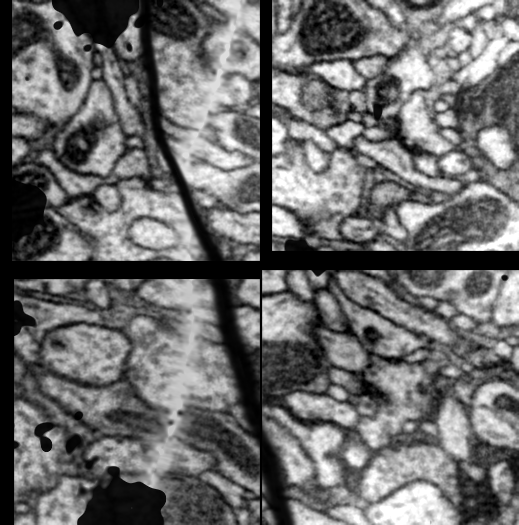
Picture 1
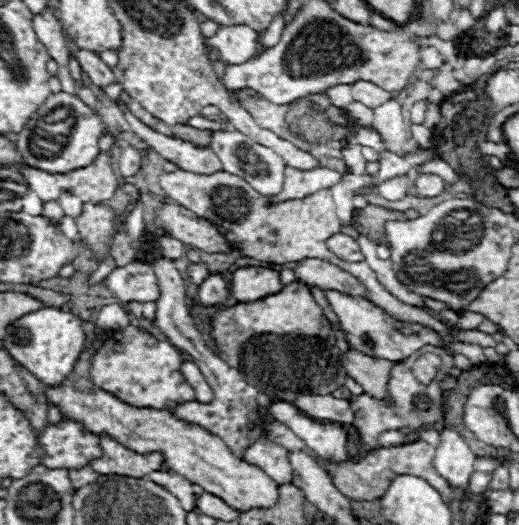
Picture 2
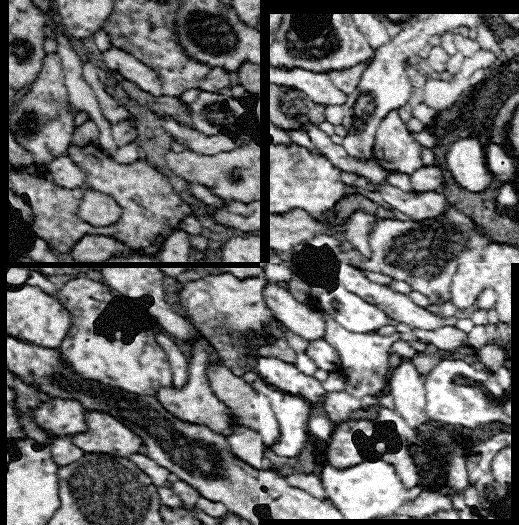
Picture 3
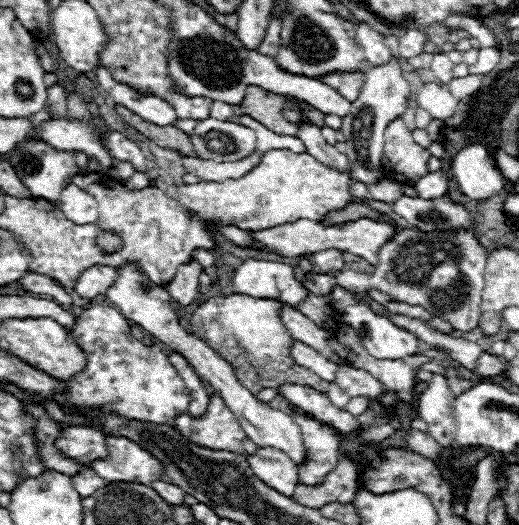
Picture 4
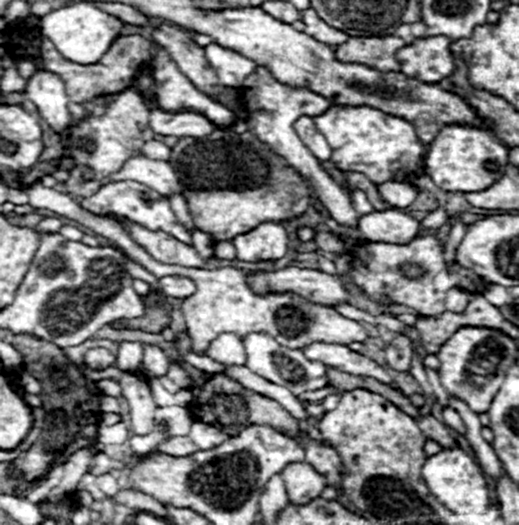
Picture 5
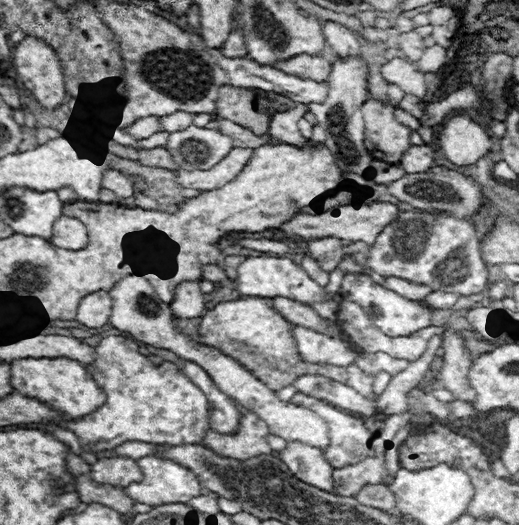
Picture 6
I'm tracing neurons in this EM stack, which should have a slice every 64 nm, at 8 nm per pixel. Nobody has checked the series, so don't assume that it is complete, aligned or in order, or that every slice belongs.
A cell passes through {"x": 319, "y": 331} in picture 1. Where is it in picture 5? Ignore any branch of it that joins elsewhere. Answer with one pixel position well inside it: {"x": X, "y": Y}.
{"x": 158, "y": 174}

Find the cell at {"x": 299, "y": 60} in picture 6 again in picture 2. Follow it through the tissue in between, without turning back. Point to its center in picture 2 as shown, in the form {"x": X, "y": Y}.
{"x": 368, "y": 93}

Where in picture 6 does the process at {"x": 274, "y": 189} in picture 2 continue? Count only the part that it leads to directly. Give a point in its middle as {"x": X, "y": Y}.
{"x": 194, "y": 147}

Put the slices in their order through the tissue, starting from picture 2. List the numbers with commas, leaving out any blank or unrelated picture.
2, 5, 1, 3, 4, 6

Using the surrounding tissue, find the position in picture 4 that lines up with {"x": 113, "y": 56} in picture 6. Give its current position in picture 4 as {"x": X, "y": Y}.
{"x": 149, "y": 35}

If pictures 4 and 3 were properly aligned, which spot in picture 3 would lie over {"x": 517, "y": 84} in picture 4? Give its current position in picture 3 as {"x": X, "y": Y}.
{"x": 515, "y": 82}

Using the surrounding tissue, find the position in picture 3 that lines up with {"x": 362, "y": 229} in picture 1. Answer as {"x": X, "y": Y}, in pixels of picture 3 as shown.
{"x": 336, "y": 241}

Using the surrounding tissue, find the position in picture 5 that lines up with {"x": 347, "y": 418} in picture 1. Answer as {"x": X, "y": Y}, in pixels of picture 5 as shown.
{"x": 157, "y": 116}

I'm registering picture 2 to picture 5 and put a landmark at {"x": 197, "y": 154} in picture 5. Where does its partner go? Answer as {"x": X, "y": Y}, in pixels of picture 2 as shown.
{"x": 310, "y": 377}

